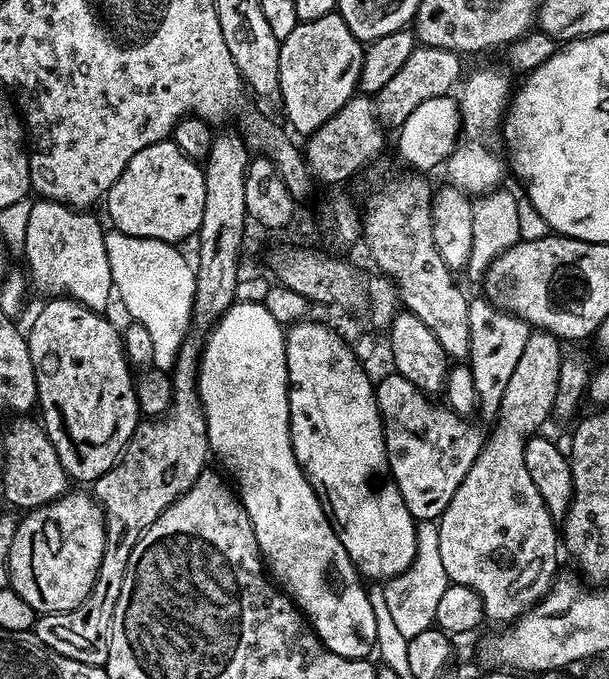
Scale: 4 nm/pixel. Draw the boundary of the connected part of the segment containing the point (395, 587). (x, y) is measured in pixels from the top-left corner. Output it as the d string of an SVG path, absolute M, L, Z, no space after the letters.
M421 520L416 525L416 553L414 562L402 574L387 581L384 588L384 608L392 628L405 641L422 634L422 630L433 627L438 614L438 602L446 594L450 581L442 567L442 557L438 547L438 523L436 520Z

